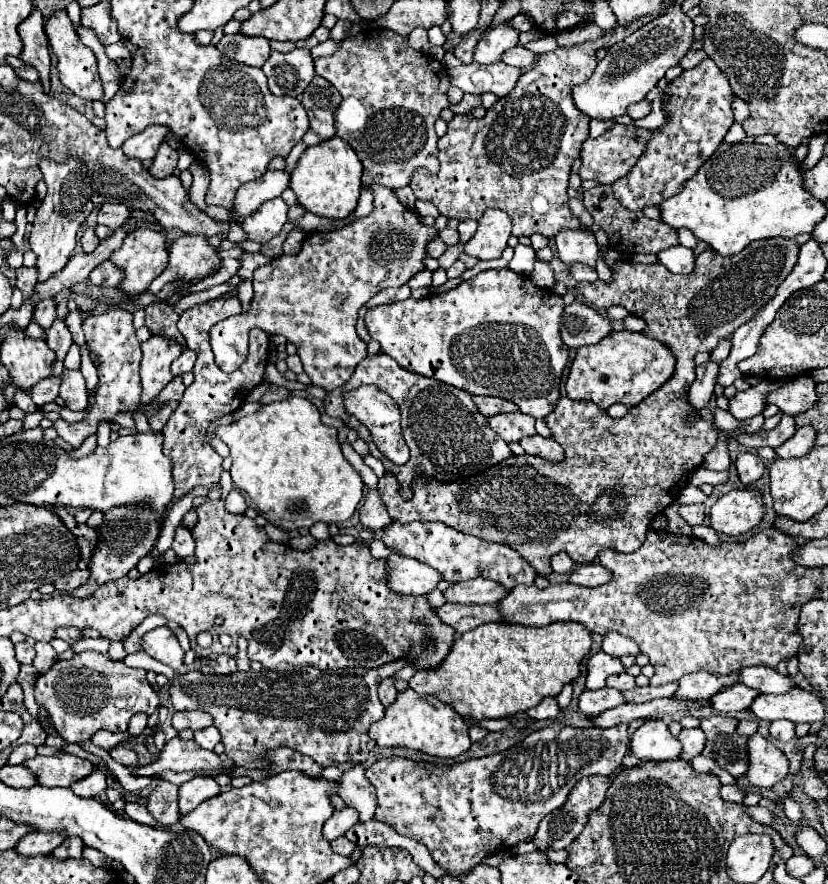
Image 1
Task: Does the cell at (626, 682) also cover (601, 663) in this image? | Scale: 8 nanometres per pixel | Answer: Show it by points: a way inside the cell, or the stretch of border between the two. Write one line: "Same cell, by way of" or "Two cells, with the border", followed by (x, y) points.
Two cells, with the border (606, 687), (606, 681), (609, 676), (620, 674), (626, 671)

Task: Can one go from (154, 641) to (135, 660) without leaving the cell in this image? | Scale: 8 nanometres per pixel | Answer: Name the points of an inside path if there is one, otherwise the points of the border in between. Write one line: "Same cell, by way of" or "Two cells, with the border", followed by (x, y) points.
Two cells, with the border (142, 648), (151, 658), (155, 658), (161, 664), (170, 666), (176, 671)

